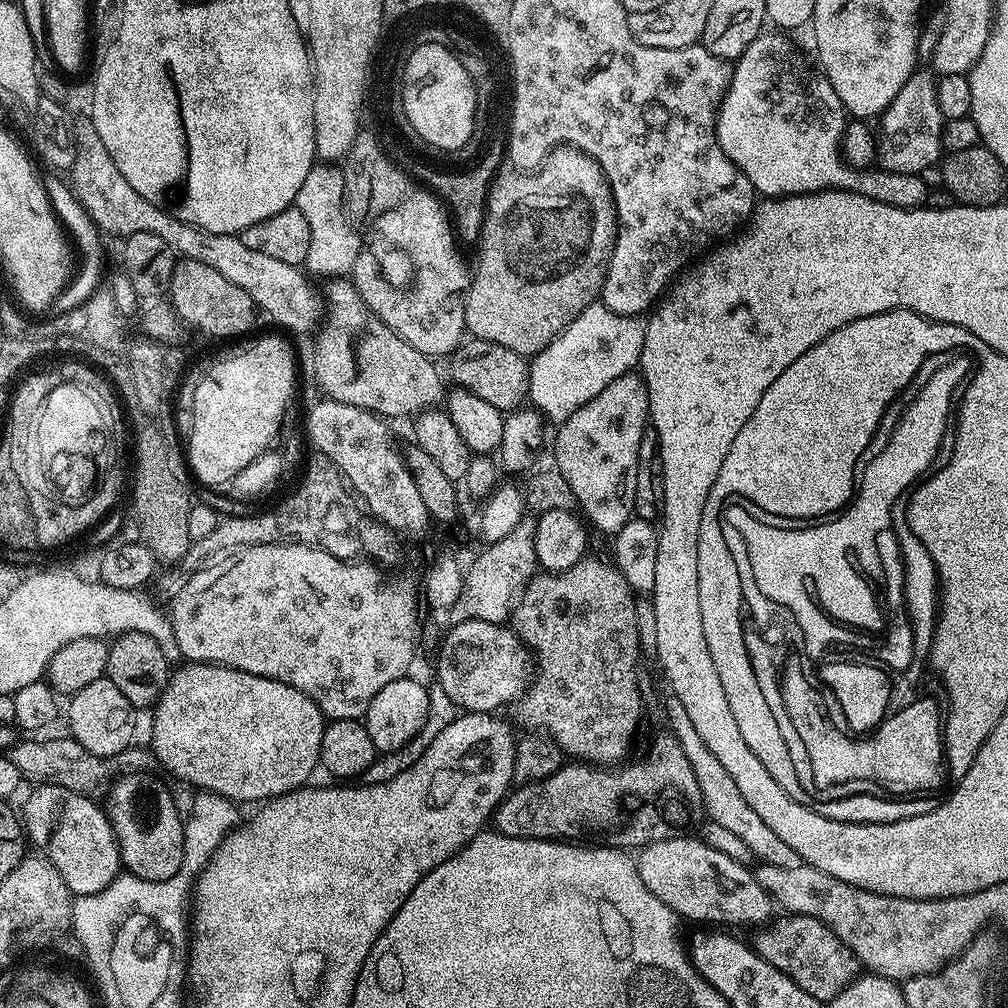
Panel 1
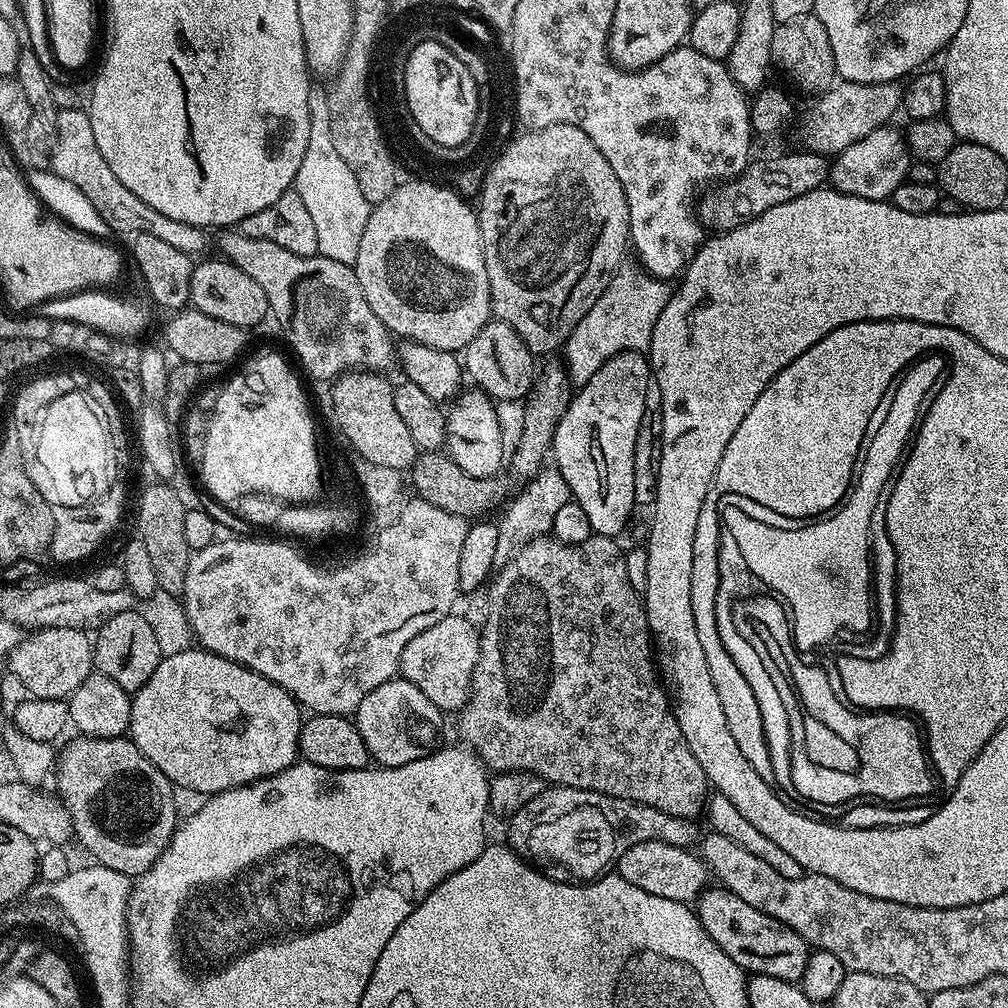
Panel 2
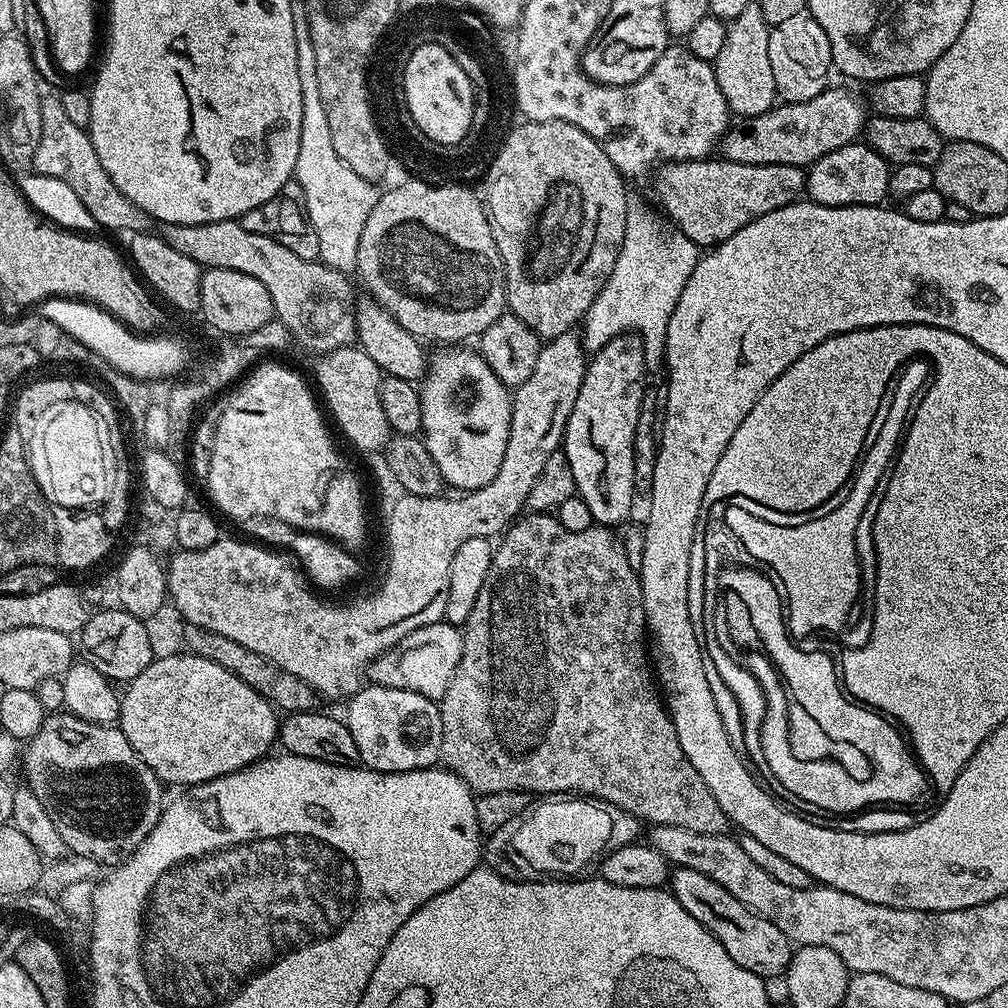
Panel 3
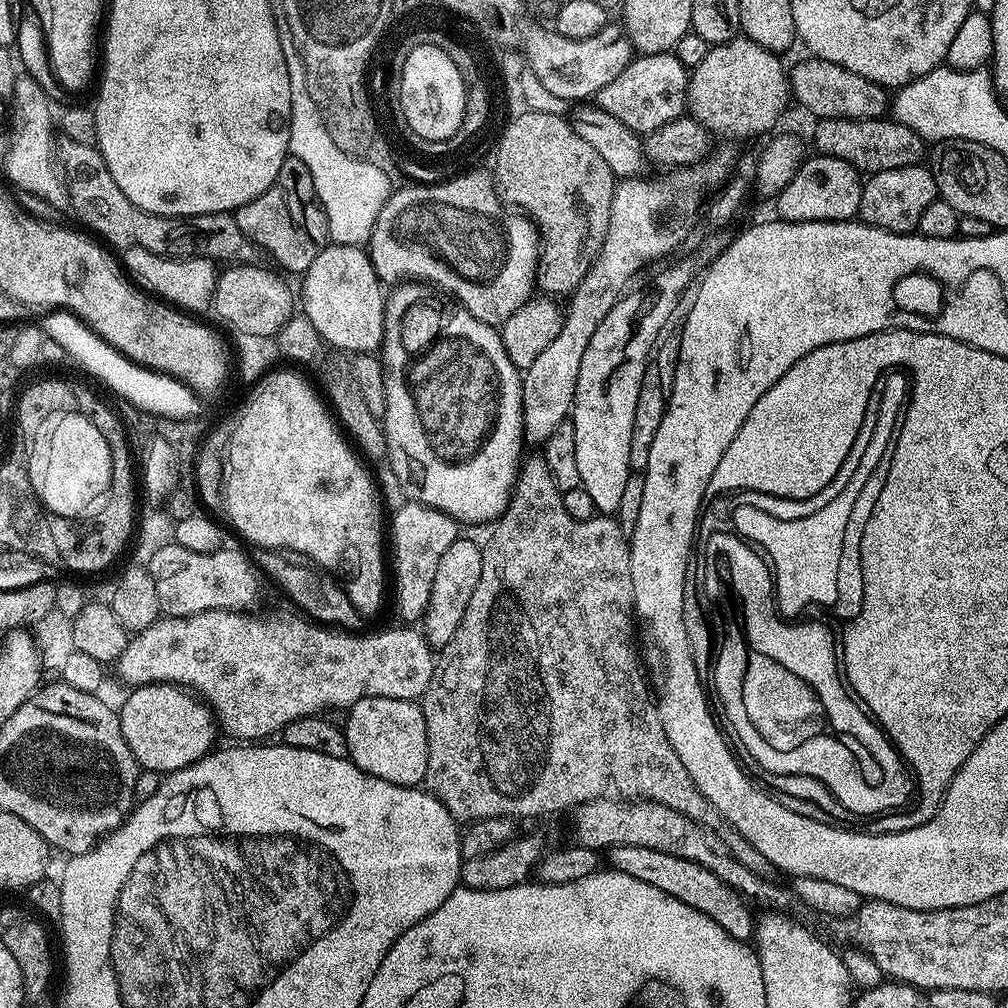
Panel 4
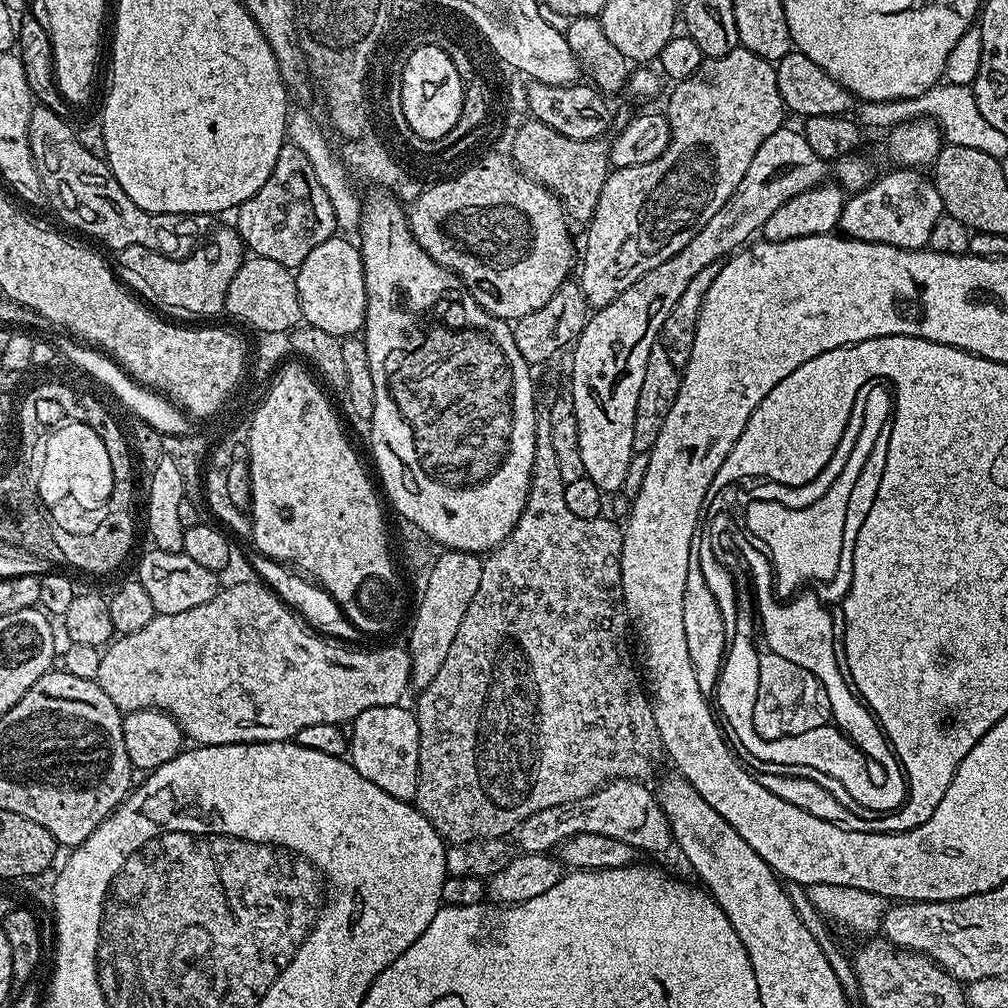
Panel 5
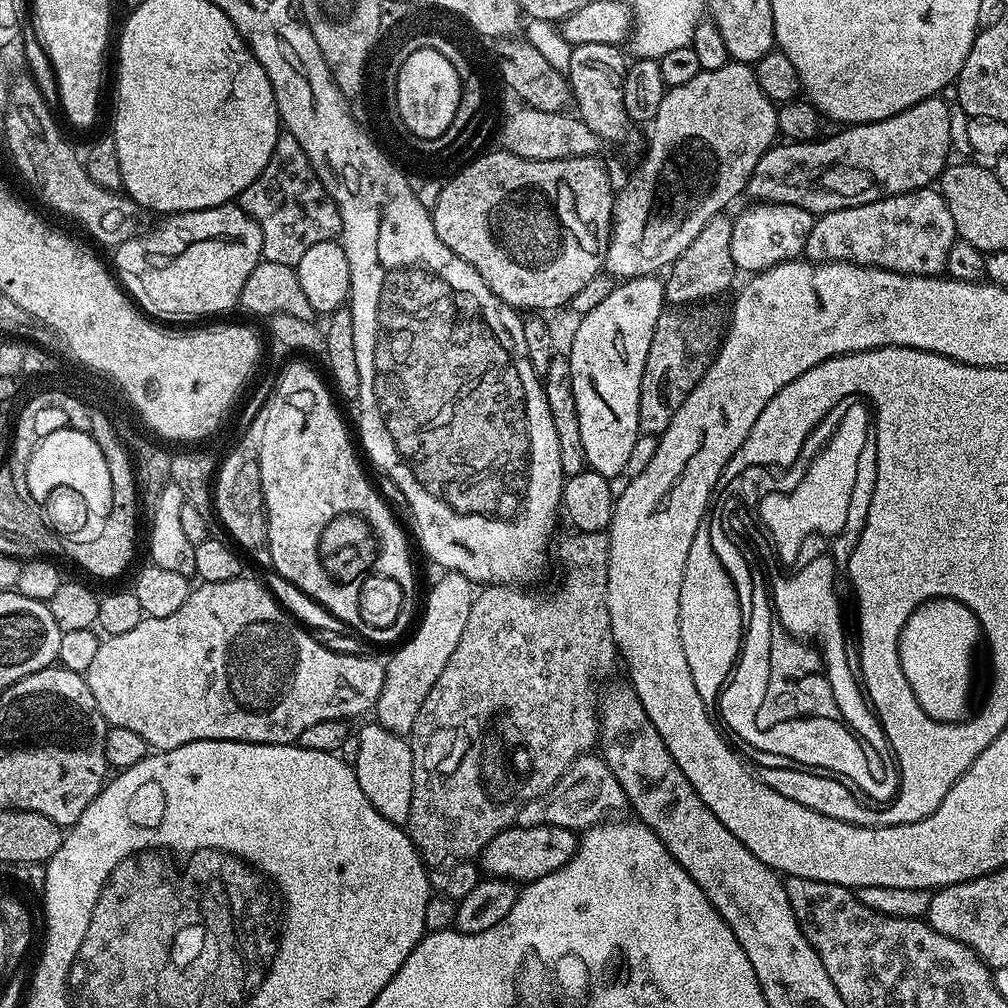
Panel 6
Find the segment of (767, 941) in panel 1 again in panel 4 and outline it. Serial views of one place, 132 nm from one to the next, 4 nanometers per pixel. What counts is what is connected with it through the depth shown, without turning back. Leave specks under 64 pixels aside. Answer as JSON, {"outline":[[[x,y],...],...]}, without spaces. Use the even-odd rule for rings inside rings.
{"outline":[[[622,846],[611,849],[611,867],[622,874],[630,874],[630,878],[638,878],[638,882],[646,882],[650,886],[670,894],[670,898],[678,898],[678,902],[686,902],[698,914],[710,918],[717,929],[725,936],[733,936],[735,940],[745,942],[753,939],[757,921],[752,920],[749,901],[739,896],[722,878],[714,878],[706,866],[698,866],[698,862],[686,858],[674,858],[674,854],[662,854],[662,850],[650,850],[650,846]]]}

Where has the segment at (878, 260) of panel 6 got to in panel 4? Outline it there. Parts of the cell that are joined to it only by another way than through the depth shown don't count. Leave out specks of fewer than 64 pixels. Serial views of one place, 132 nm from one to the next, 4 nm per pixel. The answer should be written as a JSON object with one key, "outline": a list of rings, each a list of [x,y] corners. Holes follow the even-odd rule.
{"outline":[[[915,164],[902,166],[898,170],[882,170],[871,173],[864,180],[858,216],[865,224],[873,224],[882,230],[912,234],[920,227],[922,210],[926,210],[926,206],[930,206],[930,202],[934,202],[937,198],[931,167]]]}

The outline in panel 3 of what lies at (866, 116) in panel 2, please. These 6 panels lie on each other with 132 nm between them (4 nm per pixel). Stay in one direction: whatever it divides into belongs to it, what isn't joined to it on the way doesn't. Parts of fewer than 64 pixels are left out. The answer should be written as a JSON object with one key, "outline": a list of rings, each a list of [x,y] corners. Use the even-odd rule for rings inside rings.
{"outline":[[[828,86],[817,97],[810,98],[806,102],[794,102],[793,104],[777,103],[768,112],[757,116],[747,117],[740,125],[729,127],[724,133],[723,140],[719,141],[718,148],[723,159],[739,164],[753,164],[754,166],[770,166],[771,164],[785,164],[786,166],[798,166],[807,169],[818,158],[830,154],[830,150],[838,150],[842,146],[853,143],[856,136],[866,128],[866,104],[852,92],[844,88]]]}

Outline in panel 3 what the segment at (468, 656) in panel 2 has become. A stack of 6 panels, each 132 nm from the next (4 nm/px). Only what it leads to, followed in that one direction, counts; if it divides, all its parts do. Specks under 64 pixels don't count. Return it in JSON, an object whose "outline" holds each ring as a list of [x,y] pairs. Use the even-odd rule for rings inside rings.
{"outline":[[[441,622],[422,626],[418,630],[406,634],[406,638],[402,638],[393,648],[386,650],[377,658],[370,669],[371,683],[390,686],[394,690],[410,690],[439,702],[450,686],[450,678],[454,678],[454,670],[458,670],[458,662],[462,658],[463,641],[463,631],[455,624]]]}

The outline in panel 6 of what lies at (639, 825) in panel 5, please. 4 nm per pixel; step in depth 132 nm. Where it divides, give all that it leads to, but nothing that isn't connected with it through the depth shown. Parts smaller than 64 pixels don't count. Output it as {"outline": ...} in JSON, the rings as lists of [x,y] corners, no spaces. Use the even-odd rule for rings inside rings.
{"outline":[[[585,754],[579,756],[568,767],[566,774],[562,774],[560,781],[550,790],[546,790],[546,794],[526,802],[526,806],[522,806],[522,810],[518,810],[516,824],[521,828],[529,828],[530,826],[562,826],[573,830],[587,830],[596,827],[597,824],[605,823],[609,818],[620,814],[615,814],[615,812],[625,811],[625,808],[626,801],[622,786],[618,782],[618,778],[614,778],[614,774],[610,770],[608,763],[604,761],[603,755]]]}

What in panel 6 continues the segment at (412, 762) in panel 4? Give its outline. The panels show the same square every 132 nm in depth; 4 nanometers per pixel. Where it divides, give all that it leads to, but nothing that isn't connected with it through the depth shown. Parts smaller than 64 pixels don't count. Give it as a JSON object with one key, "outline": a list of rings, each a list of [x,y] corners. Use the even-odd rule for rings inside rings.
{"outline":[[[378,722],[359,729],[358,758],[354,765],[358,786],[370,798],[374,810],[390,822],[407,825],[412,797],[412,746],[401,733],[386,730]]]}

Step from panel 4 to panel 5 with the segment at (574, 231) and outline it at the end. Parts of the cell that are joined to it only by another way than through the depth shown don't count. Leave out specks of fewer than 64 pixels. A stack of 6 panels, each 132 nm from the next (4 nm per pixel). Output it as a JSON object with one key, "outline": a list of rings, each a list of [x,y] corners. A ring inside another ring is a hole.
{"outline":[[[529,118],[522,129],[515,146],[517,159],[538,178],[542,186],[549,188],[558,197],[565,213],[573,221],[591,220],[598,206],[598,194],[602,194],[602,186],[610,171],[609,145],[603,139],[566,138],[558,134],[558,130],[535,118]]]}

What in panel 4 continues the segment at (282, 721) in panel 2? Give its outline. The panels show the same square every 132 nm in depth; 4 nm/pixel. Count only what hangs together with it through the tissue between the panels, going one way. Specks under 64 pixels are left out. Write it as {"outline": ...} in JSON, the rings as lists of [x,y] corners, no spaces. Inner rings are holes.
{"outline":[[[142,684],[131,689],[132,692],[124,700],[124,705],[119,705],[118,715],[120,717],[120,725],[122,726],[122,738],[126,738],[126,746],[130,746],[130,750],[134,754],[136,763],[140,765],[141,769],[147,770],[148,768],[152,772],[160,772],[159,774],[167,774],[170,772],[177,772],[183,768],[189,768],[192,764],[197,764],[204,756],[207,756],[209,752],[213,751],[214,745],[212,744],[216,740],[216,730],[218,732],[218,720],[214,715],[211,707],[203,699],[197,698],[187,687],[178,684]]]}

